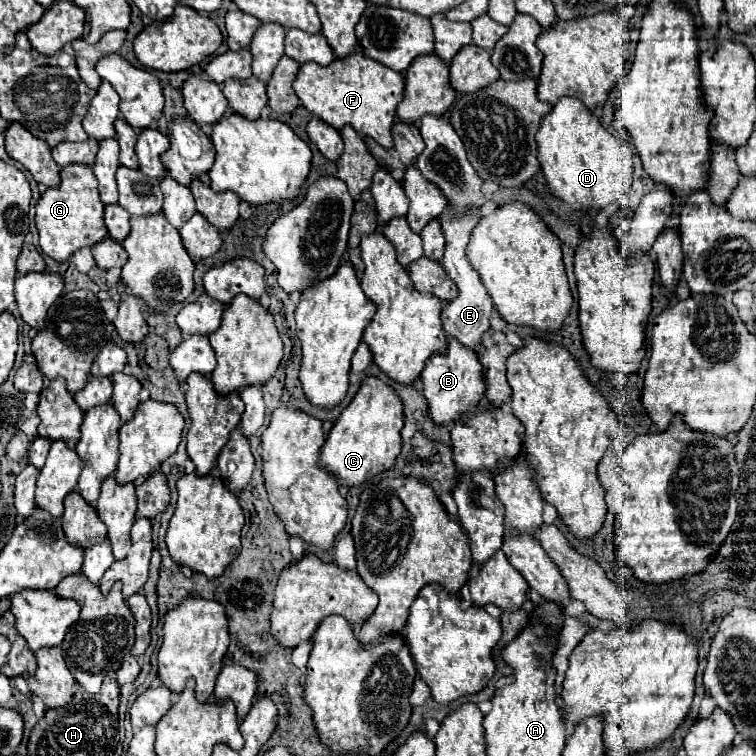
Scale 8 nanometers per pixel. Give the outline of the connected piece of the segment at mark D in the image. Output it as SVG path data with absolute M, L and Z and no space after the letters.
M562 97L548 115L540 121L540 131L536 133L538 143L538 159L542 165L542 171L546 175L550 191L560 197L564 203L568 203L576 211L588 211L592 207L604 209L612 201L620 201L622 195L630 191L632 183L632 149L626 141L612 135L600 119L586 109L586 105L574 97Z

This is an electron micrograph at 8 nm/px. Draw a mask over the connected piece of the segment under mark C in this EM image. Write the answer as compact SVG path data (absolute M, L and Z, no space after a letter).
M368 375L362 379L356 397L340 413L330 429L320 455L320 467L334 473L342 485L360 485L368 477L394 465L402 451L400 431L404 427L404 405L400 395L384 381Z

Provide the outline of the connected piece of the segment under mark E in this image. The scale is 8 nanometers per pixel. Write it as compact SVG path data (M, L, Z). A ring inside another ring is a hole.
M448 205L446 211L438 217L438 221L442 225L442 233L446 237L446 253L442 257L442 265L460 289L458 297L444 305L442 325L448 335L456 337L460 343L464 343L466 347L472 347L472 349L480 343L482 333L486 329L490 329L490 315L492 315L492 299L488 297L488 291L484 291L484 283L480 281L480 275L472 269L472 263L466 257L470 233L472 233L474 225L480 221L480 217L482 217L482 207L478 207L478 205L470 205L466 211L456 211L456 209L452 209L452 205Z

